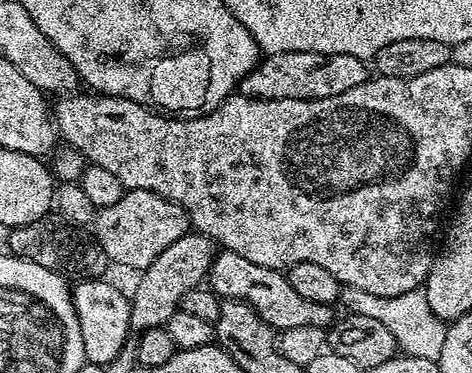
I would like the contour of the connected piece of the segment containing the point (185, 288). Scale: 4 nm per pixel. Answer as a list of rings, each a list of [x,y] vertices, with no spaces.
[[[189,231],[172,246],[167,247],[149,268],[142,270],[134,291],[131,291],[130,330],[138,335],[145,330],[166,326],[169,318],[178,312],[181,299],[206,280],[210,274],[214,254],[214,242],[194,231]]]

